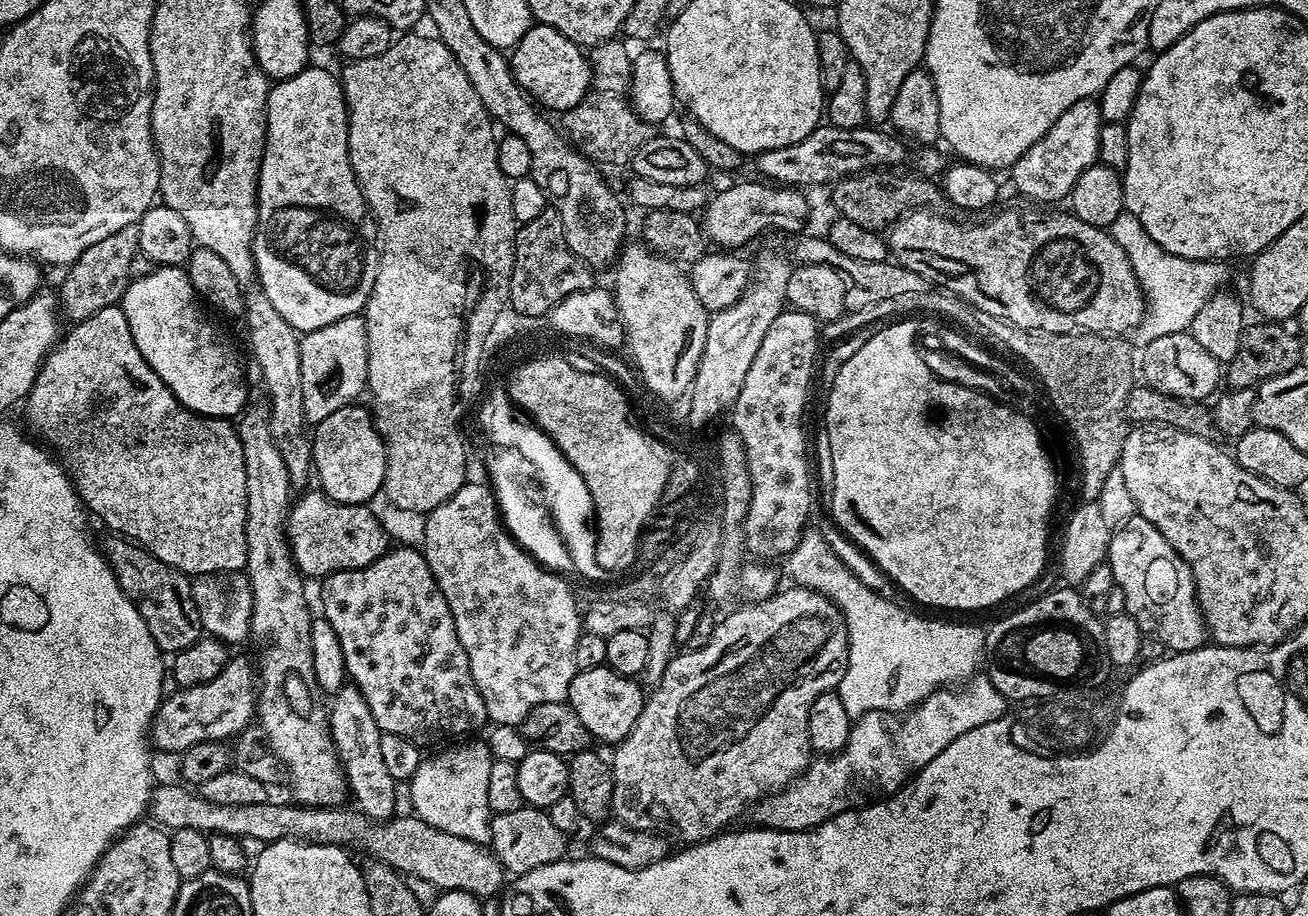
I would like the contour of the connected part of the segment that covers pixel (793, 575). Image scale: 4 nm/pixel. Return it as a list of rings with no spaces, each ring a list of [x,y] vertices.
[[[808,530],[803,533],[798,542],[798,546],[793,552],[788,553],[786,557],[788,563],[788,572],[786,568],[786,576],[788,576],[793,585],[798,588],[810,588],[814,592],[820,592],[827,596],[829,600],[833,600],[840,611],[844,613],[844,621],[848,624],[848,665],[842,674],[842,682],[839,686],[839,694],[842,698],[842,706],[846,706],[849,716],[855,718],[857,716],[865,716],[868,712],[890,712],[893,714],[903,714],[916,707],[920,701],[925,700],[930,693],[935,692],[945,686],[956,686],[961,682],[967,681],[969,678],[977,675],[979,666],[982,664],[982,657],[984,656],[984,638],[985,629],[979,628],[976,624],[951,624],[948,620],[927,620],[924,616],[915,616],[907,607],[900,607],[891,600],[884,600],[878,593],[868,589],[858,577],[855,576],[828,548],[826,539],[823,538],[820,531]]]

